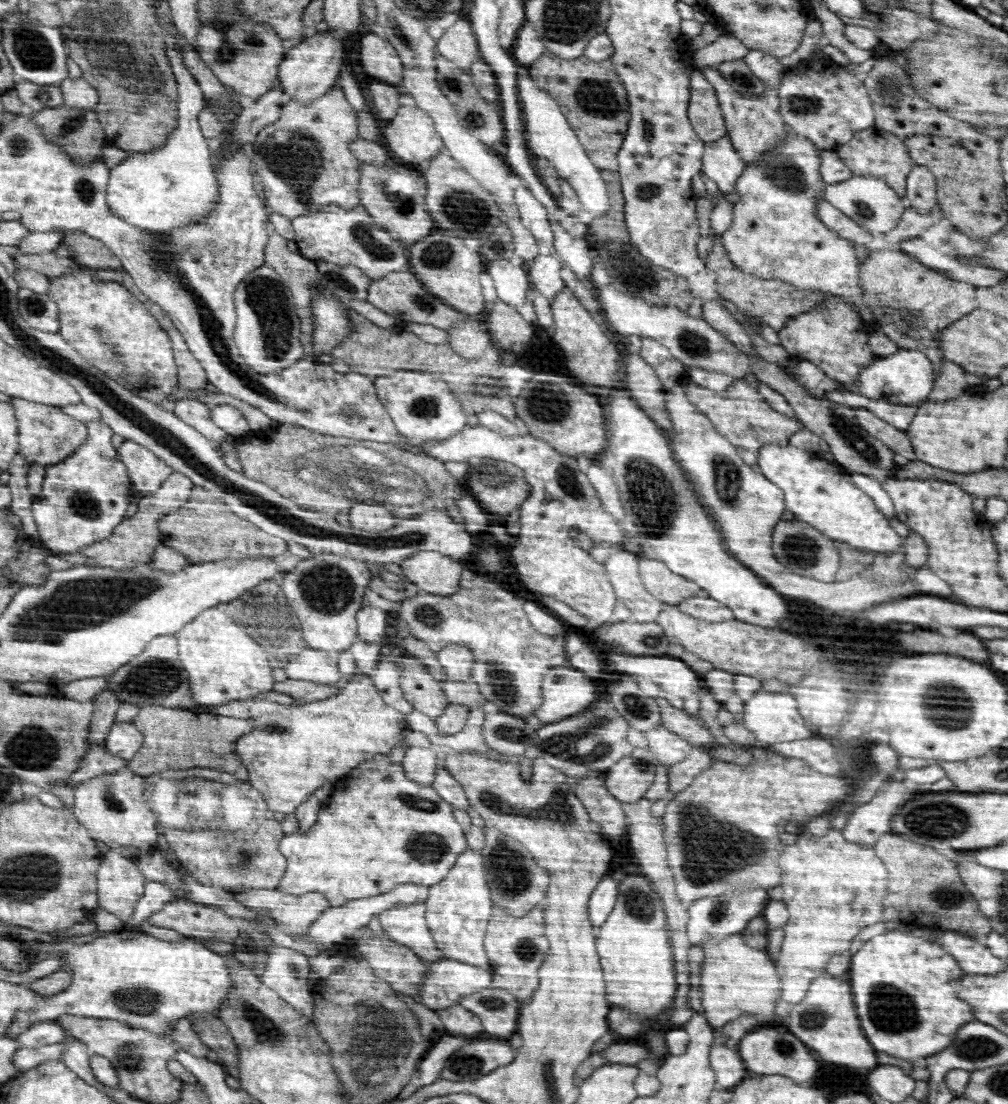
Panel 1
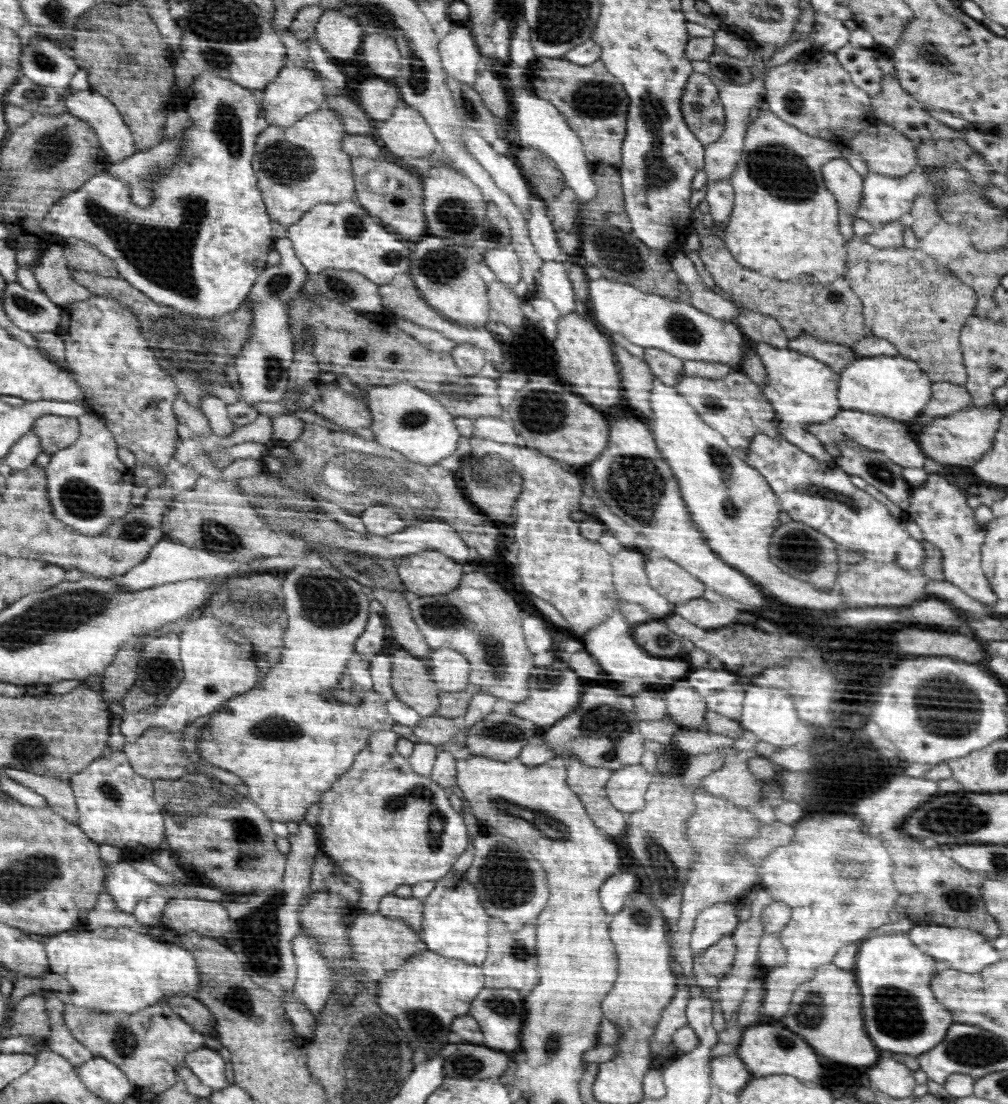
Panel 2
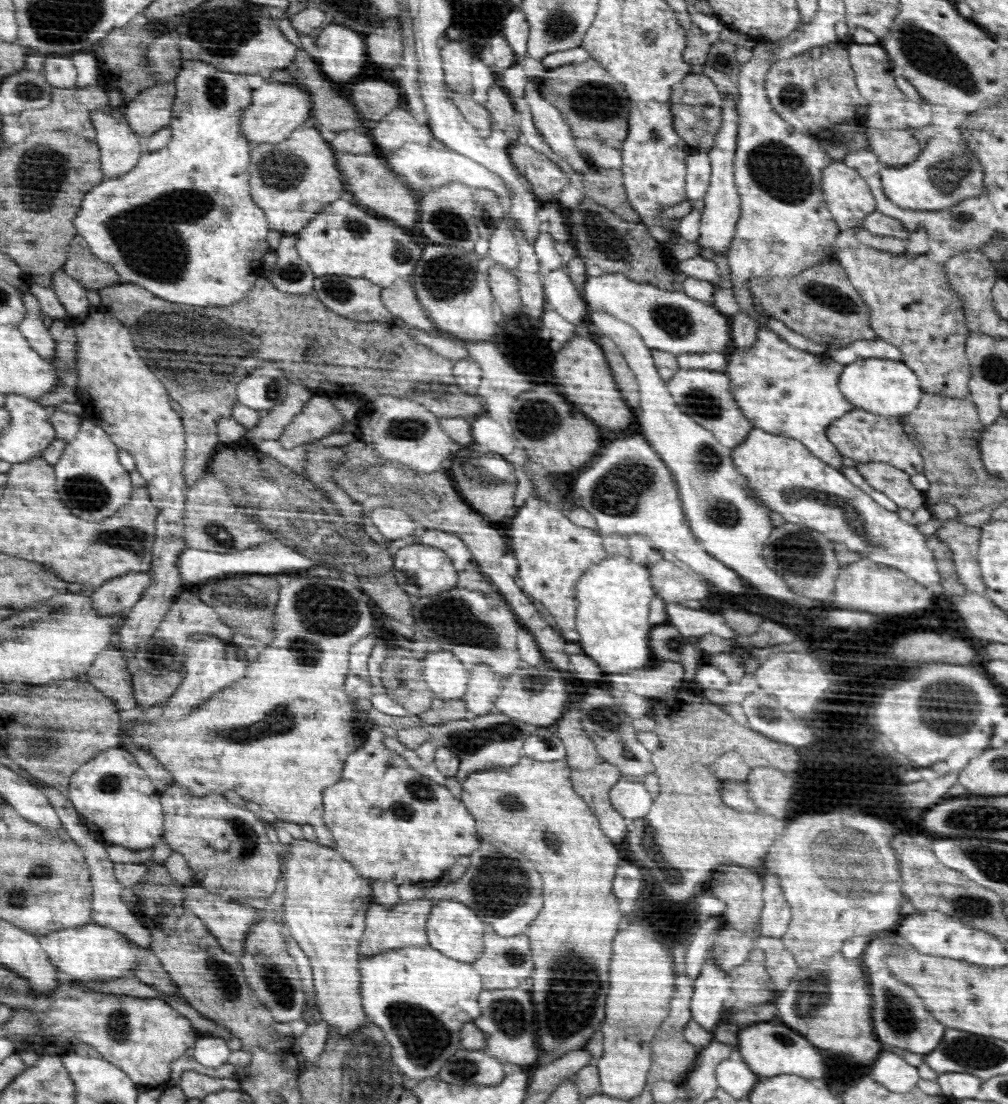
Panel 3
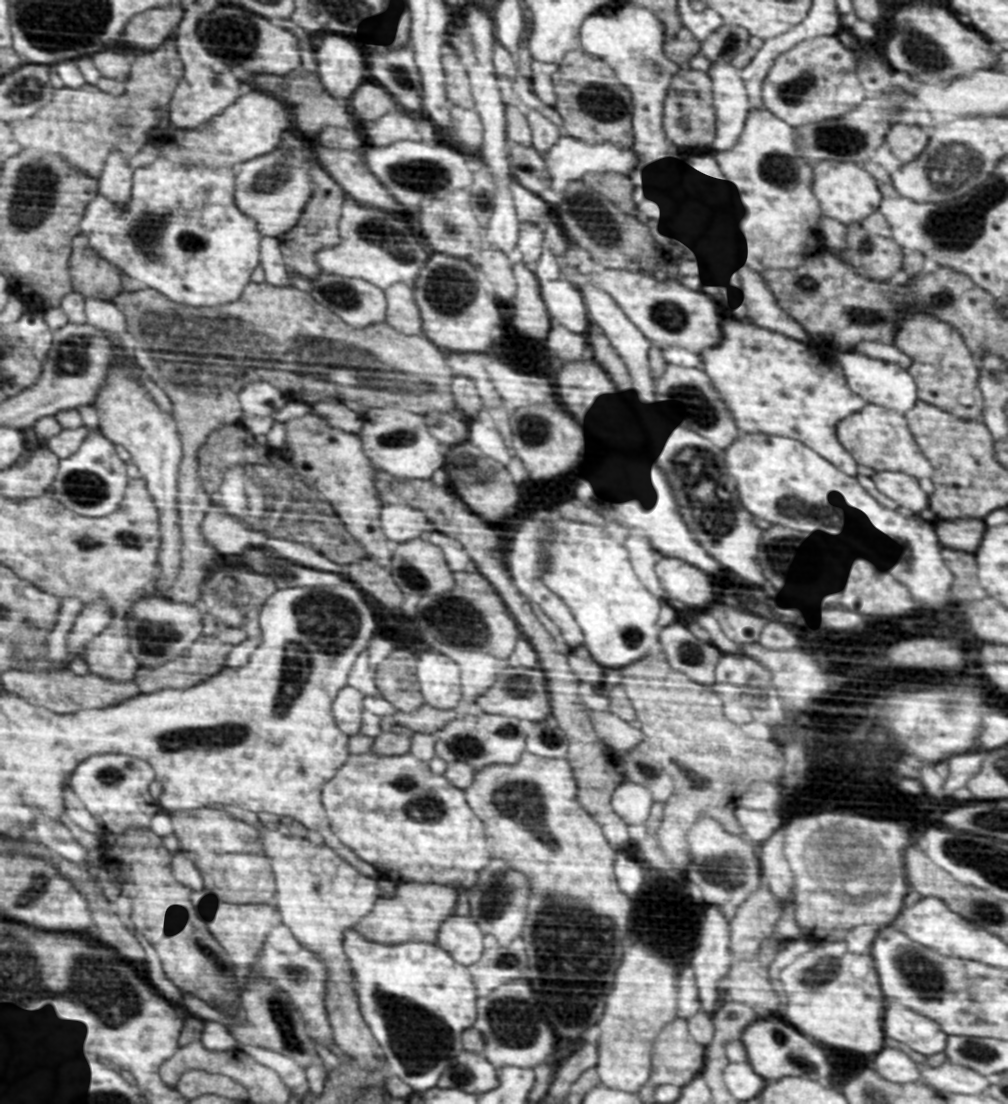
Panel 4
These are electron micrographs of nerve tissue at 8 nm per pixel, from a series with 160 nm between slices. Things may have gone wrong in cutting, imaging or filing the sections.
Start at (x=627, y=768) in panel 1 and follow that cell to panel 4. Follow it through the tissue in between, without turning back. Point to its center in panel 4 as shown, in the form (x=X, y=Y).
(x=633, y=802)

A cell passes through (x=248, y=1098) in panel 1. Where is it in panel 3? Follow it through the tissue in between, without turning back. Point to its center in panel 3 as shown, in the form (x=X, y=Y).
(x=212, y=1052)

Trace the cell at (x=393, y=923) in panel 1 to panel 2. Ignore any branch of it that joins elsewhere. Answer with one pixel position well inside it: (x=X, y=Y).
(x=412, y=910)

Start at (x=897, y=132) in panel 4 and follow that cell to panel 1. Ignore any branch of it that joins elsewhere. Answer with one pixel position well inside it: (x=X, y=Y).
(x=875, y=153)

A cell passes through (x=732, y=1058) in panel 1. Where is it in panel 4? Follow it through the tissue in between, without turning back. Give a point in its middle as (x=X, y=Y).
(x=742, y=1082)

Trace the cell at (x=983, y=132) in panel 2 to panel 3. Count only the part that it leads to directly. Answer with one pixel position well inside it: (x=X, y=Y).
(x=966, y=228)

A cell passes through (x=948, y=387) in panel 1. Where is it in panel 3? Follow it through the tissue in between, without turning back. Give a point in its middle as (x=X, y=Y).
(x=947, y=430)

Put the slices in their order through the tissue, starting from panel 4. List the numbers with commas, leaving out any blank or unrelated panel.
4, 3, 2, 1

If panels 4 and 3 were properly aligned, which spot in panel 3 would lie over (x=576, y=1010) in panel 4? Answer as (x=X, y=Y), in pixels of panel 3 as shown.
(x=576, y=1010)

